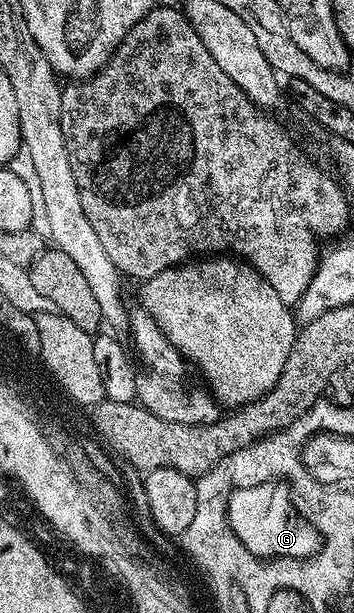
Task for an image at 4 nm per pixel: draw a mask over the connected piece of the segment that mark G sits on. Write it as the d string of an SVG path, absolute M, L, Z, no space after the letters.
M272 474L270 482L258 481L258 485L231 495L227 501L230 537L238 543L242 557L248 555L256 564L280 561L280 567L308 567L326 553L326 535L316 531L316 521L290 503L286 485L284 475Z

